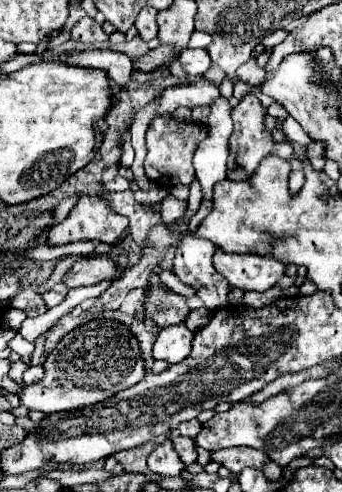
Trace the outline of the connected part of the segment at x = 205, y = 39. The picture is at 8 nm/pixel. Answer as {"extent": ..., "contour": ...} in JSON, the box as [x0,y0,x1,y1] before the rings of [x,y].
{"extent":[189,31,213,47],"contour":[[[193,31],[193,37],[189,41],[189,47],[207,47],[209,43],[213,41],[213,35],[211,33],[205,33],[205,31]]]}

